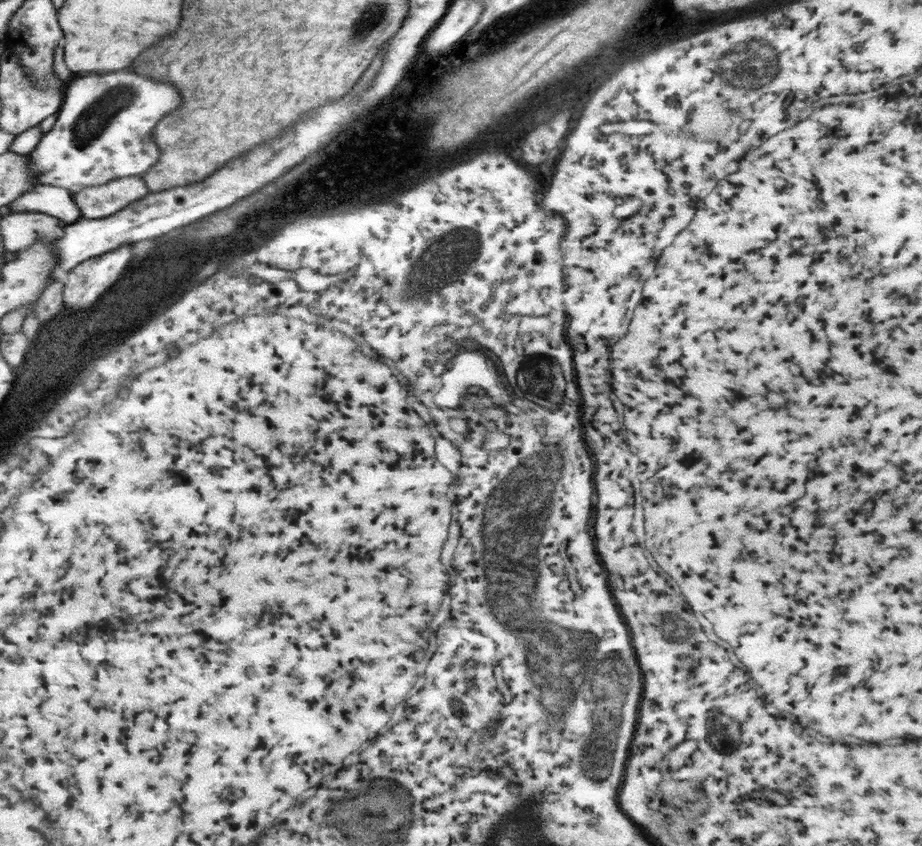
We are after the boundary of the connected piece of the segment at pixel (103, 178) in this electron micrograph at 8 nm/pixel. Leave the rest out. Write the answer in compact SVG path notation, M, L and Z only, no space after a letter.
M124 70L124 72L114 72L114 74L90 74L90 76L86 76L86 74L80 76L80 74L78 74L74 76L74 80L71 79L68 83L66 100L64 101L62 110L59 112L58 123L54 126L52 132L44 134L37 148L29 154L29 156L32 156L31 160L29 160L29 166L33 166L38 175L38 185L50 184L52 186L62 186L62 188L68 188L68 190L76 194L88 187L104 186L126 177L148 174L148 171L152 170L154 164L160 160L160 154L162 154L160 148L158 148L158 144L154 142L154 132L156 131L154 128L156 128L156 124L158 124L164 116L168 116L170 112L174 112L180 104L182 104L182 96L180 96L180 92L178 92L176 86L164 84L164 82L156 82L156 80L148 80L146 76L136 72Z

